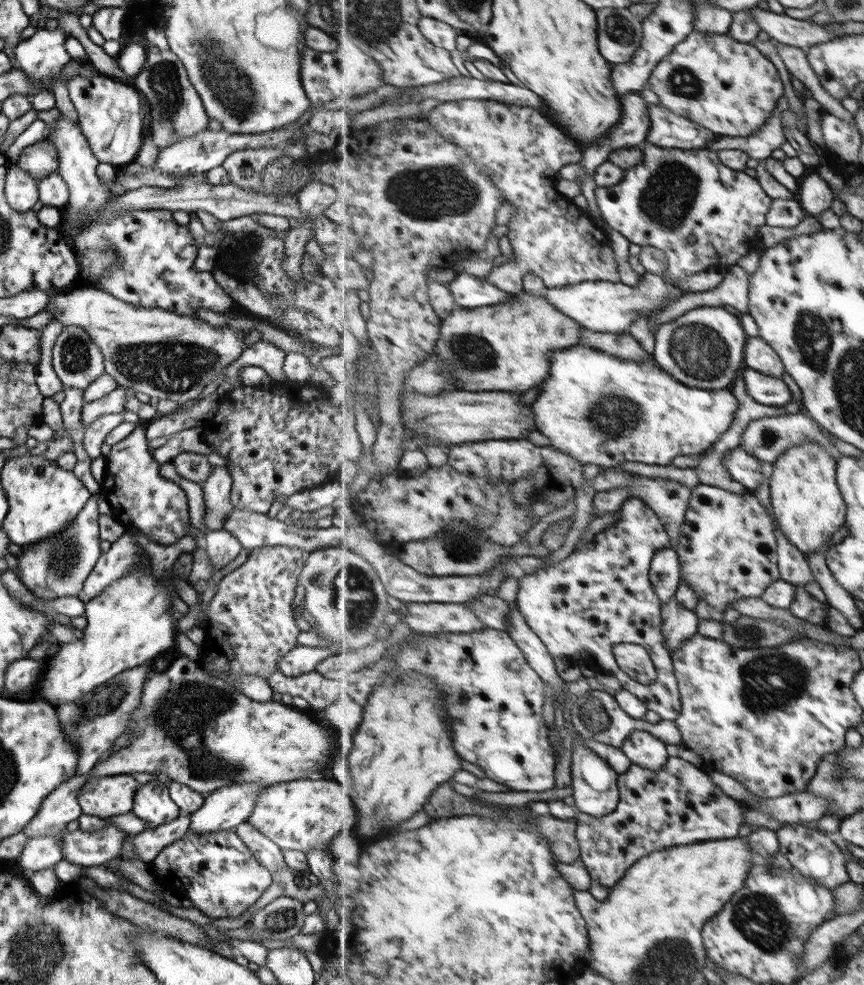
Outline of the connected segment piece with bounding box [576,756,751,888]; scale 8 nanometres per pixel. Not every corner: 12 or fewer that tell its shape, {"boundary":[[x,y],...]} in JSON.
{"boundary":[[671,756],[632,764],[620,802],[580,813],[594,883],[644,856],[732,839],[751,810]]}

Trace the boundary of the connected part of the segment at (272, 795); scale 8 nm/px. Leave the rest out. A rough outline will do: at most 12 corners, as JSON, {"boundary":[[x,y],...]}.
{"boundary":[[327,775],[266,785],[245,822],[305,854],[357,824]]}

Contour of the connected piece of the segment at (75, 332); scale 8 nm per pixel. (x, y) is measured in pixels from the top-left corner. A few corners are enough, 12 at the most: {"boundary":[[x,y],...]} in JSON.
{"boundary":[[63,327],[50,363],[79,390],[104,373],[104,358],[79,327]]}

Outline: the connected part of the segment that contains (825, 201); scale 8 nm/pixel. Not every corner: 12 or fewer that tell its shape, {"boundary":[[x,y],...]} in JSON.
{"boundary":[[819,172],[802,179],[796,197],[809,216],[831,209],[833,189]]}

